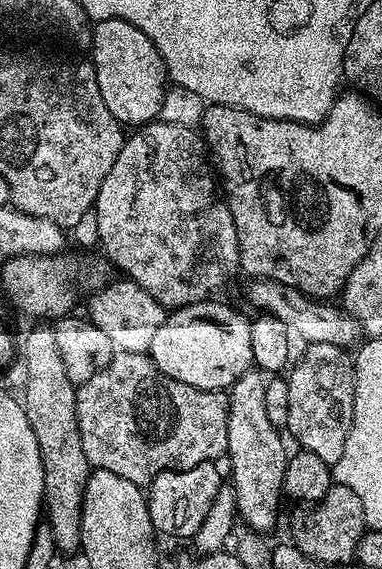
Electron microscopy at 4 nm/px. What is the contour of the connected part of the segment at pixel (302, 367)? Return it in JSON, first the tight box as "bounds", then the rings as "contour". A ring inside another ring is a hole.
{"bounds":[285,344,354,465],"contour":[[[309,344],[303,351],[306,352],[302,360],[289,368],[286,379],[288,421],[285,430],[288,435],[290,431],[301,450],[316,453],[320,461],[333,465],[344,457],[344,441],[348,441],[354,416],[354,355],[347,348],[332,344]]]}

